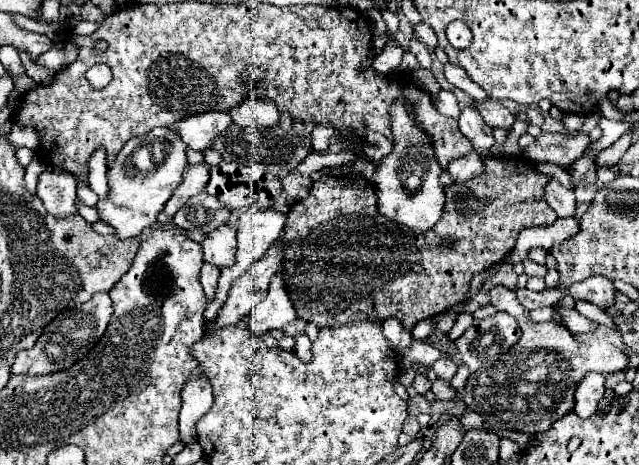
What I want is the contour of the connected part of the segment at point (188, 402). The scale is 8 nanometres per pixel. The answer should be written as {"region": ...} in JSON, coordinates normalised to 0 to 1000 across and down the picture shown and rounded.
{"region":[[[322,813],[291,822],[285,839],[285,882],[280,886],[282,946],[299,953],[308,942],[307,910],[332,873],[332,830]]]}

